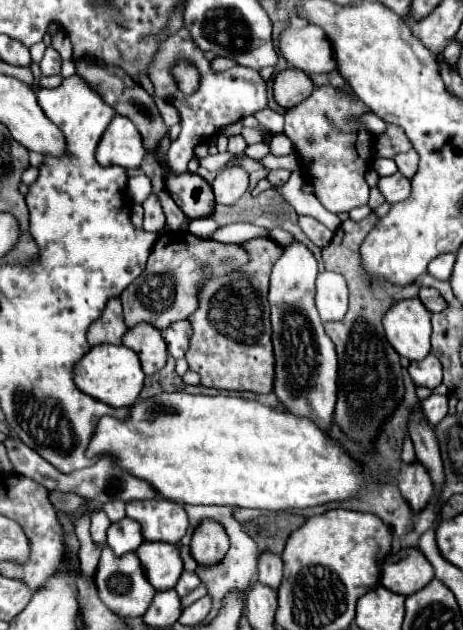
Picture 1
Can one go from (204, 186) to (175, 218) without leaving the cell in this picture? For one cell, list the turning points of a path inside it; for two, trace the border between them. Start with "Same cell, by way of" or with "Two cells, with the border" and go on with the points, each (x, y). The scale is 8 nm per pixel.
Two cells, with the border (168, 194), (174, 200), (174, 203), (186, 214), (186, 217), (188, 219)

